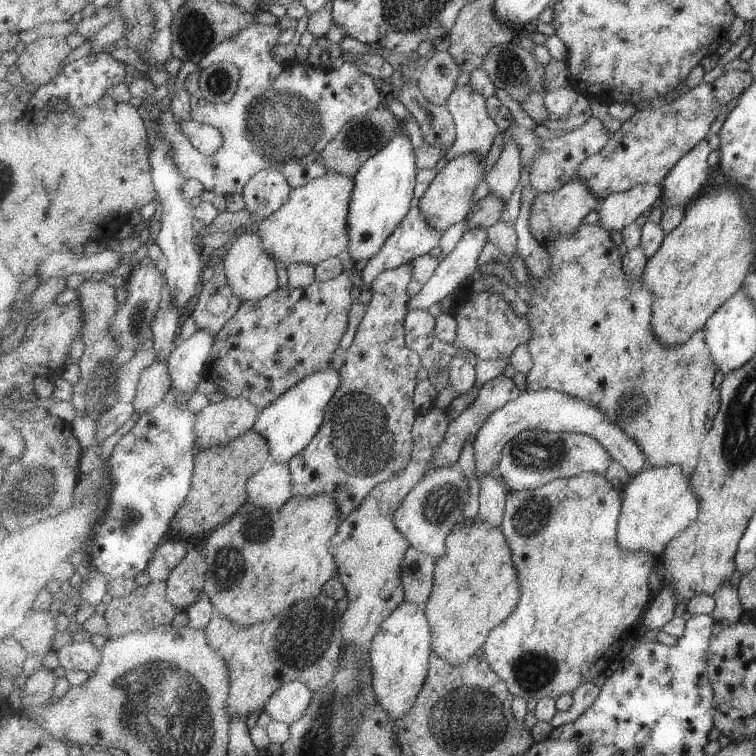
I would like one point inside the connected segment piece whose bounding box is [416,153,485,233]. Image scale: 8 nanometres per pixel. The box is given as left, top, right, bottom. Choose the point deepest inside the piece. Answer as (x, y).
(447, 201)

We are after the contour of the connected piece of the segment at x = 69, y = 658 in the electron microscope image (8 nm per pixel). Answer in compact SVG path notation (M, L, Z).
M72 642L58 654L60 666L65 671L84 670L90 676L97 671L98 664L102 661L102 652L89 642Z

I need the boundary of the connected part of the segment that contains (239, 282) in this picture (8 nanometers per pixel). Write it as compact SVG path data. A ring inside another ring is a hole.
M253 226L233 240L228 246L227 254L222 261L226 277L235 296L238 296L243 303L263 300L279 288L276 260L266 252L262 244L262 238L255 232Z

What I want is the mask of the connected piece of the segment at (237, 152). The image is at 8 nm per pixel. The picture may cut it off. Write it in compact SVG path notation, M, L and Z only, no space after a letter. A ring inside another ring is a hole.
M253 23L243 29L230 41L223 41L199 63L201 70L213 63L233 63L240 70L240 84L233 100L228 103L209 103L204 106L195 105L192 108L193 120L209 124L219 130L224 136L224 143L218 151L205 155L195 148L187 135L181 130L180 120L173 111L165 111L160 116L160 130L172 144L172 157L186 179L197 179L204 184L207 191L218 195L231 196L242 194L245 186L258 172L275 169L285 175L289 184L296 189L324 177L332 170L322 158L324 148L343 130L355 117L370 113L373 109L383 106L384 96L381 96L375 78L365 74L355 63L344 62L341 67L327 69L323 66L314 67L309 63L294 61L275 62L271 50L278 44L279 30L277 23L273 26Z

